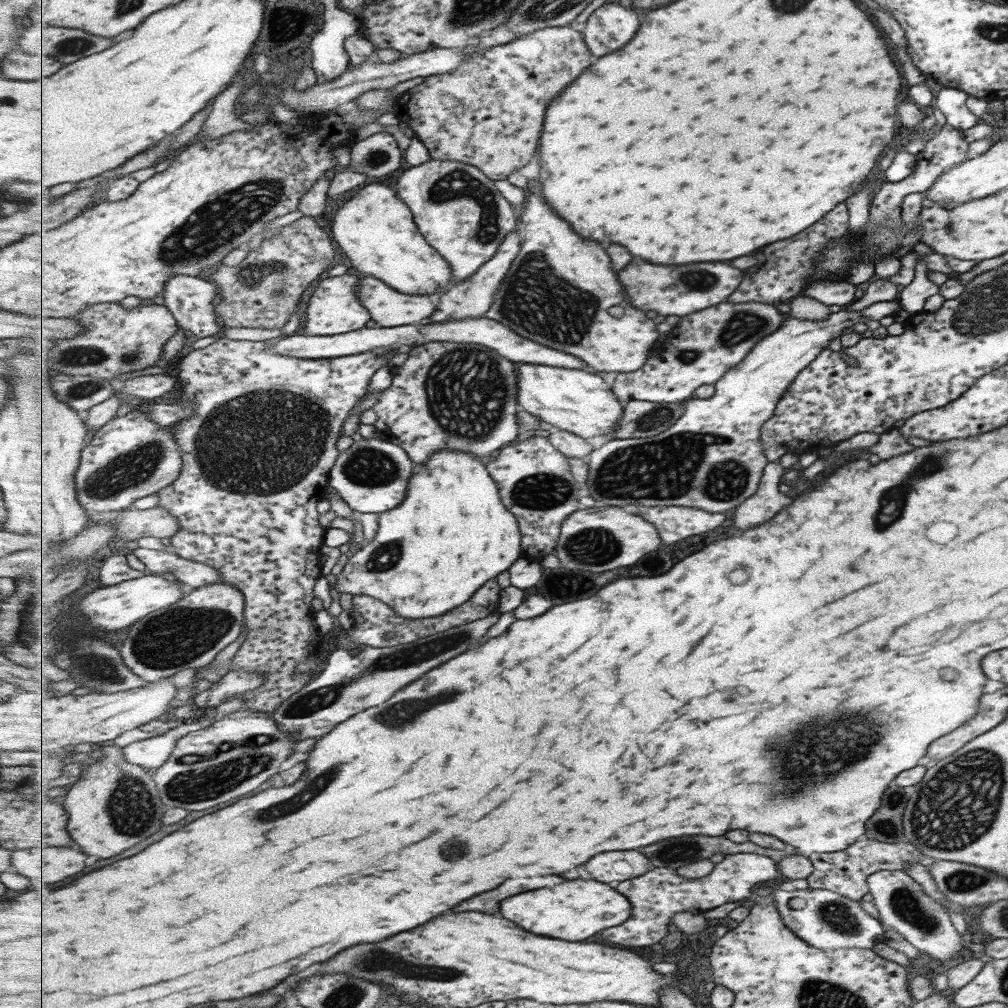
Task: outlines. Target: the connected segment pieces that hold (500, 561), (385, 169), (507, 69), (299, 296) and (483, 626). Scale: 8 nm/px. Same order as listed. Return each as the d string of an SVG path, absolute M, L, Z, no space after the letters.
M439 450L439 452L435 452L431 456L430 461L427 463L419 466L418 471L411 478L407 498L397 508L378 515L378 528L374 538L371 541L364 542L360 550L351 554L343 570L341 570L336 581L334 581L333 588L339 594L350 593L352 596L358 594L373 595L373 598L389 604L399 616L411 618L411 620L443 616L443 614L451 612L451 608L457 608L457 606L463 606L465 602L469 602L483 585L486 585L493 578L497 578L499 574L503 574L505 570L509 570L519 558L524 556L522 530L520 529L518 517L503 502L498 483L495 482L495 478L487 471L486 464L483 464L481 457L469 454L469 452L459 452L459 450Z
M377 132L352 145L349 165L355 172L367 174L369 178L383 178L399 170L403 164L403 149L397 146L393 134Z
M567 26L541 29L531 34L519 36L519 38L515 38L508 43L496 45L481 51L475 51L471 54L469 60L463 62L457 70L427 76L422 83L403 92L402 98L396 101L393 113L399 120L405 122L413 130L414 136L425 143L433 159L466 162L478 166L489 178L507 180L511 176L511 173L514 173L517 169L523 168L525 164L531 162L531 158L533 158L535 152L537 152L539 140L541 140L543 120L545 120L547 106L549 106L551 100L553 100L557 94L561 94L571 82L575 82L577 76L581 76L581 74L585 72L585 68L591 66L591 58L593 58L593 52L591 52L590 47L587 46L586 39L582 32L578 32Z
M302 217L285 227L278 236L265 240L261 248L248 252L247 258L237 266L221 265L215 272L207 276L217 287L221 294L221 301L215 306L219 313L219 320L229 328L256 328L281 329L291 320L291 314L298 306L303 306L303 298L307 298L307 290L323 278L335 266L335 237L331 230L323 230L315 218Z
M500 614L489 615L487 618L439 632L437 636L422 638L417 642L375 648L362 645L357 656L347 650L337 650L317 678L305 686L300 692L292 694L285 700L277 712L271 716L279 723L284 732L294 734L298 740L325 737L338 724L360 714L369 708L380 706L393 698L395 693L406 688L411 682L419 680L423 674L441 666L443 662L467 652L471 646L489 632L489 629L500 619Z

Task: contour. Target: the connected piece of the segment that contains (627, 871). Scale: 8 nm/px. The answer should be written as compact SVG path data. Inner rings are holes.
M607 852L593 858L587 866L587 870L593 874L593 878L599 878L601 882L623 882L629 878L637 878L649 872L651 860L637 852Z

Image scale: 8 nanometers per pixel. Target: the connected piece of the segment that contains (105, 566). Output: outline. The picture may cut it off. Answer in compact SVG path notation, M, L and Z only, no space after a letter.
M107 553L104 556L96 573L96 577L100 580L104 587L118 585L126 580L141 578L147 574L146 570L134 570L127 564L125 554Z

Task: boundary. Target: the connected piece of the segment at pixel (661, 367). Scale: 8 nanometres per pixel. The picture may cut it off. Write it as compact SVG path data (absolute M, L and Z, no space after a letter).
M744 302L743 304L719 304L713 308L706 308L699 314L690 314L681 318L681 322L671 329L661 347L649 358L642 369L635 372L619 373L613 385L619 401L625 406L631 401L649 401L654 403L672 402L684 403L697 392L699 386L717 384L729 368L741 365L747 354L763 340L781 328L789 317L779 312L774 303Z

